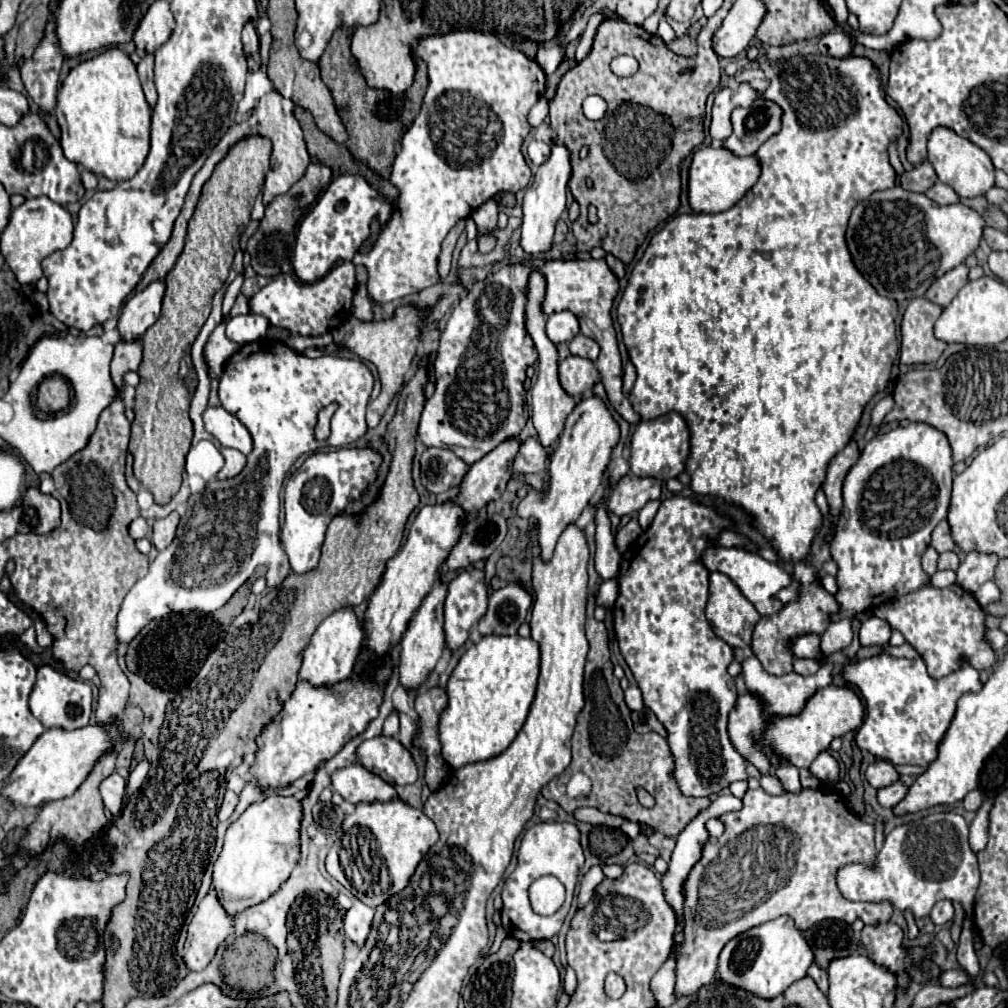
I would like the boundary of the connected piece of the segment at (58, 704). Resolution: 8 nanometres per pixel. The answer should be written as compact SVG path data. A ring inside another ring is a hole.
M45 665L37 671L37 683L29 697L29 709L43 723L45 729L61 727L65 731L73 731L73 729L81 729L89 723L91 701L93 701L91 687L85 681L75 681L75 679L63 675L61 671Z

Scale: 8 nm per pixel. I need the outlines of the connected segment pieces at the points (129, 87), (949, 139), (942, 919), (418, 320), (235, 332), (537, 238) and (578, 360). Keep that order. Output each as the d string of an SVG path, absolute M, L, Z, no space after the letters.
M111 47L105 53L83 61L75 69L71 69L59 89L55 115L61 127L61 147L69 161L113 181L127 181L143 167L145 157L149 153L151 107L145 101L133 61L117 47Z
M935 127L927 141L927 153L929 153L927 159L933 165L939 181L953 187L959 197L977 197L993 187L995 167L989 155L983 149L979 149L977 145L973 145L969 139L957 135L953 129Z
M947 899L945 901L937 901L933 911L931 911L931 921L935 925L943 925L943 923L947 923L953 917L953 913L955 913L955 909L953 909L951 901L947 901Z
M401 305L395 313L395 317L385 319L385 321L359 321L355 317L349 317L343 325L339 325L333 331L333 339L337 345L347 347L349 351L353 351L359 359L363 361L371 361L377 367L379 373L379 381L381 381L381 393L375 401L369 401L367 405L367 425L373 429L379 425L383 413L387 411L393 395L397 393L397 389L401 389L403 379L407 375L407 371L411 369L417 345L419 345L419 327L425 319L425 313L419 313L415 307L411 305Z
M237 315L233 317L227 327L225 327L225 335L229 341L245 345L245 343L253 343L259 339L265 339L269 329L269 321L263 315Z
M553 145L551 157L539 167L539 171L533 177L533 183L525 191L523 223L521 223L521 249L525 253L535 255L535 253L545 253L551 249L555 223L565 211L565 193L567 193L569 175L571 175L569 149L563 145Z
M569 355L559 363L559 381L563 389L575 397L583 391L593 389L593 385L599 381L599 371L591 359Z

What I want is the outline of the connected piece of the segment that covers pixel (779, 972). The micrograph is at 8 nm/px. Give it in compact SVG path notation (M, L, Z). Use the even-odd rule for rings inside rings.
M779 917L733 937L719 955L717 979L733 989L749 991L761 999L775 999L791 983L803 979L811 963L813 953L809 951L803 935L793 927L793 919Z

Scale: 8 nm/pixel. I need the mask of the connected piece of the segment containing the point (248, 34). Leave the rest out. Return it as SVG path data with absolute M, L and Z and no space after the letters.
M249 21L243 29L243 53L245 57L251 57L259 51L259 37L255 33L255 23Z

